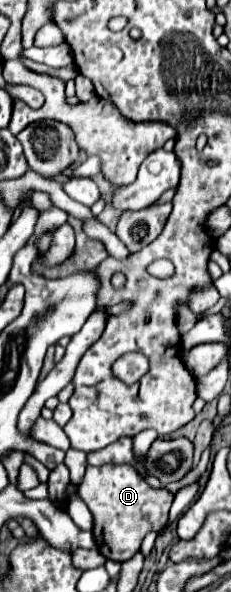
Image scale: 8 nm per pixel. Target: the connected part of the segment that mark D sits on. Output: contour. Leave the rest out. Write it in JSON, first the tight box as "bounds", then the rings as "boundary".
{"bounds":[79,463,173,561],"boundary":[[[107,463],[101,467],[87,465],[85,477],[79,485],[79,495],[91,509],[95,517],[93,525],[93,537],[97,543],[97,549],[111,561],[127,561],[131,559],[139,549],[147,533],[167,527],[169,523],[169,507],[173,503],[173,493],[165,487],[153,489],[145,483],[145,479],[133,469],[133,465],[119,465],[119,463]]]}

